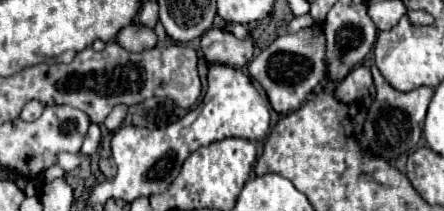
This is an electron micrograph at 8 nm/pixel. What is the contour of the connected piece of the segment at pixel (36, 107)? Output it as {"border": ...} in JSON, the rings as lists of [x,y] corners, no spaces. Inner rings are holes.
{"border":[[[30,100],[30,102],[22,108],[20,118],[26,120],[26,122],[32,122],[32,120],[36,120],[36,118],[42,114],[42,110],[44,110],[44,104],[42,104],[42,102],[38,102],[38,100]]]}

